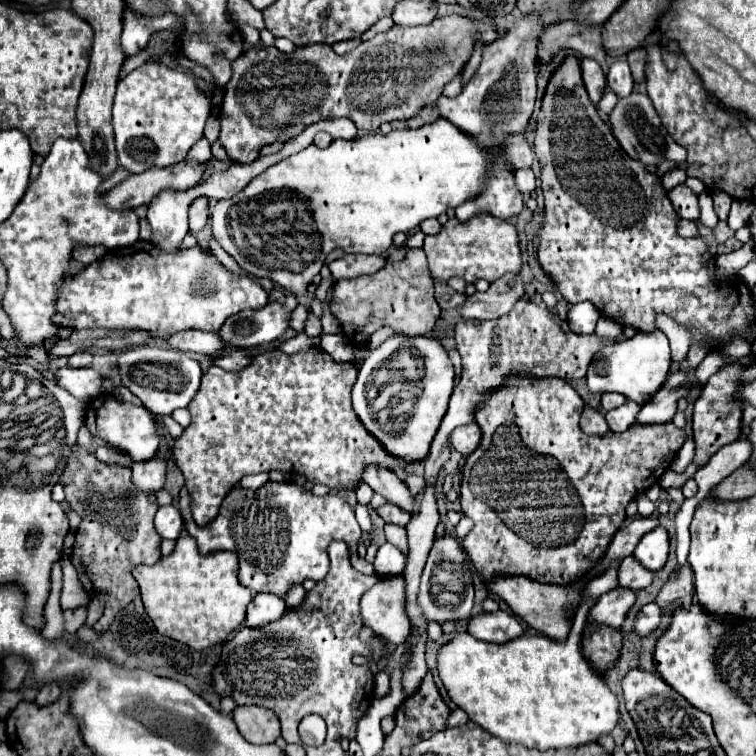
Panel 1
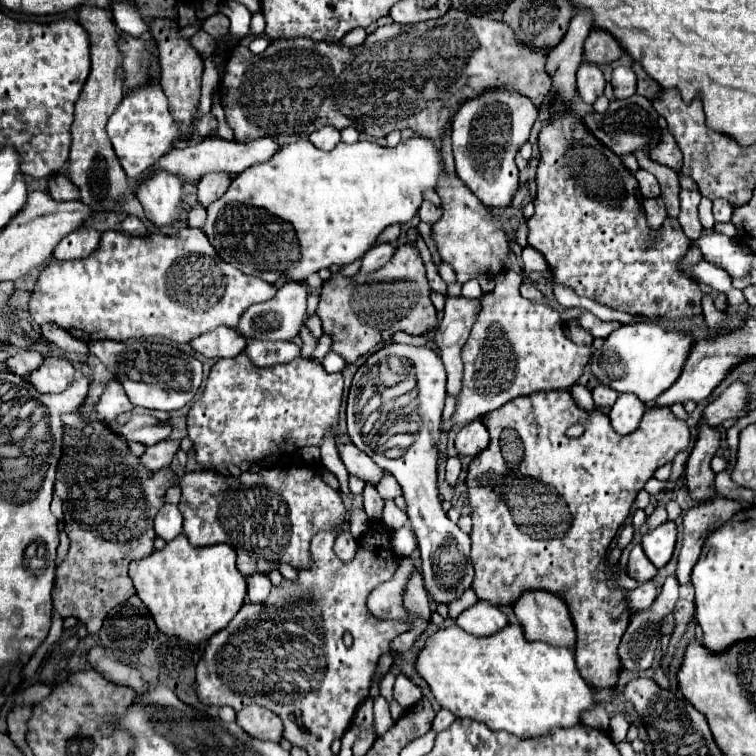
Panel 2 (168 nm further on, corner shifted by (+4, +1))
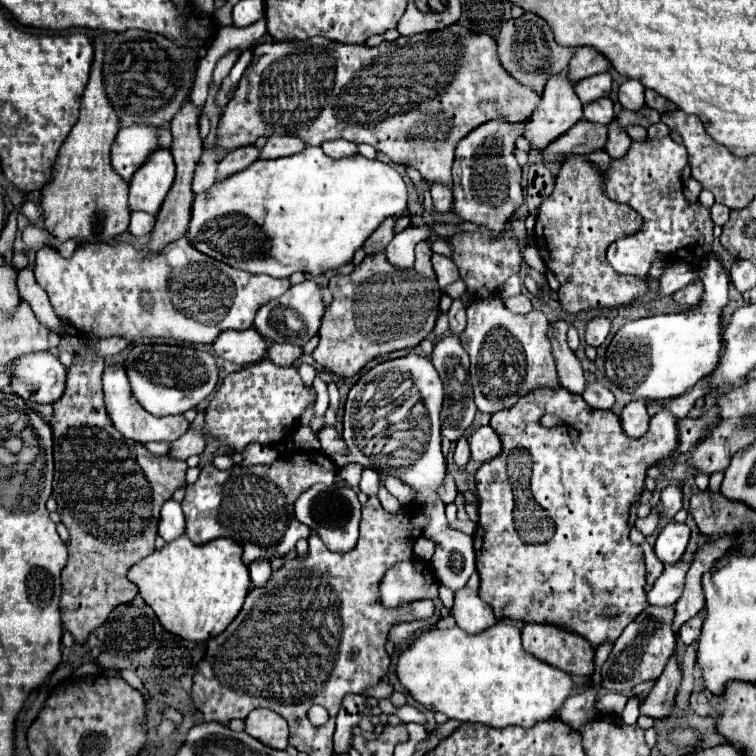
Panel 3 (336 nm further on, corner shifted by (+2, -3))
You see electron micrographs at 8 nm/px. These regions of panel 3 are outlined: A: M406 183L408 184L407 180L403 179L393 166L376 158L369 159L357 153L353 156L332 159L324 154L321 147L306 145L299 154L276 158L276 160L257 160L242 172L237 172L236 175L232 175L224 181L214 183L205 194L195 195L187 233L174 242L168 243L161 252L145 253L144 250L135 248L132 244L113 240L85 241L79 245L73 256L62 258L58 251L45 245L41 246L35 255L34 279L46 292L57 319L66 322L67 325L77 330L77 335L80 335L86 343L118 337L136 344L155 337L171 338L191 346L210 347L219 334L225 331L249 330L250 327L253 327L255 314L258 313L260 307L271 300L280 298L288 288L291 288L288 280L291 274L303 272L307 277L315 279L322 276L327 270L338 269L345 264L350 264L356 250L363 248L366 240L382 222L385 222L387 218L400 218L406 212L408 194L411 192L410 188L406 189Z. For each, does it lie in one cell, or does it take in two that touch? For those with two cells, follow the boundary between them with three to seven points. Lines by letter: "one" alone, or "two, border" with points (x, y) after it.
A: two, border (187, 233), (186, 237), (201, 252), (213, 259), (250, 273), (266, 273), (287, 279)

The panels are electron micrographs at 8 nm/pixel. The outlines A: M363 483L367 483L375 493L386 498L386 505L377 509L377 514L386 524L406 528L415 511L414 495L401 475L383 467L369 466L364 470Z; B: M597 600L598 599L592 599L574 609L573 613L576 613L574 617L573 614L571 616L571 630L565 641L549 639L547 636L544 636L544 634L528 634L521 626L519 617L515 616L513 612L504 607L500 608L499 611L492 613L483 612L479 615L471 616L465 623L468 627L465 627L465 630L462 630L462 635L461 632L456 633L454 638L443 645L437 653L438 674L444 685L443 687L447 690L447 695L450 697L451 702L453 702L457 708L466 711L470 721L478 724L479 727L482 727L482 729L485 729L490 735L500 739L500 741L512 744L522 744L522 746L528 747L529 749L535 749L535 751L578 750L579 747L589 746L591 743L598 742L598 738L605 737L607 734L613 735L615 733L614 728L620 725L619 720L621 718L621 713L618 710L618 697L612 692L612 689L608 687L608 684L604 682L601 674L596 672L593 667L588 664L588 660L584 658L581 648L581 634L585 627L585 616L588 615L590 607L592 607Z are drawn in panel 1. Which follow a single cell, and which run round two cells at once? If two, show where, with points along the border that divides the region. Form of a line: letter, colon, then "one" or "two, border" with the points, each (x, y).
A: two, border (386, 502), (399, 506), (410, 516)
B: two, border (464, 630), (481, 640), (495, 644), (508, 642), (524, 631)

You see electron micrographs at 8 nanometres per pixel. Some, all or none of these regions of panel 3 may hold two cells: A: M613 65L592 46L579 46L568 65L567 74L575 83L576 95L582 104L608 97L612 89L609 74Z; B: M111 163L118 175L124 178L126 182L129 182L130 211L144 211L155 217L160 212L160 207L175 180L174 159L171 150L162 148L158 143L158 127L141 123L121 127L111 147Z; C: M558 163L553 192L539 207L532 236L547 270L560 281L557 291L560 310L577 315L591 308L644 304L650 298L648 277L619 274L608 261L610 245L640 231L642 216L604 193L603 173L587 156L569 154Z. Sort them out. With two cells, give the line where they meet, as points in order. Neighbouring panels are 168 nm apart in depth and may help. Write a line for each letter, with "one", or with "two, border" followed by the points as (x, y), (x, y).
A: two, border (608, 72), (604, 71), (587, 75), (575, 83)
B: two, border (161, 147), (151, 154), (131, 176), (129, 181)
C: one

